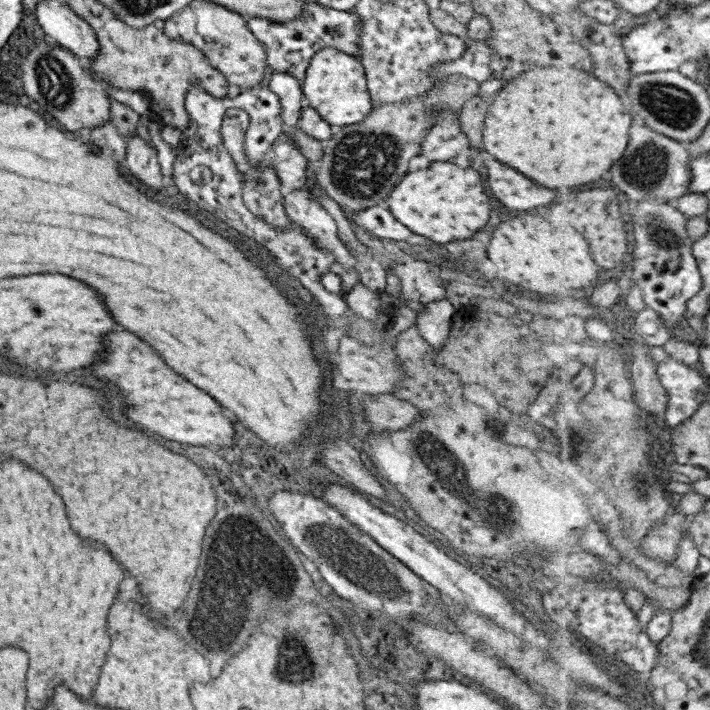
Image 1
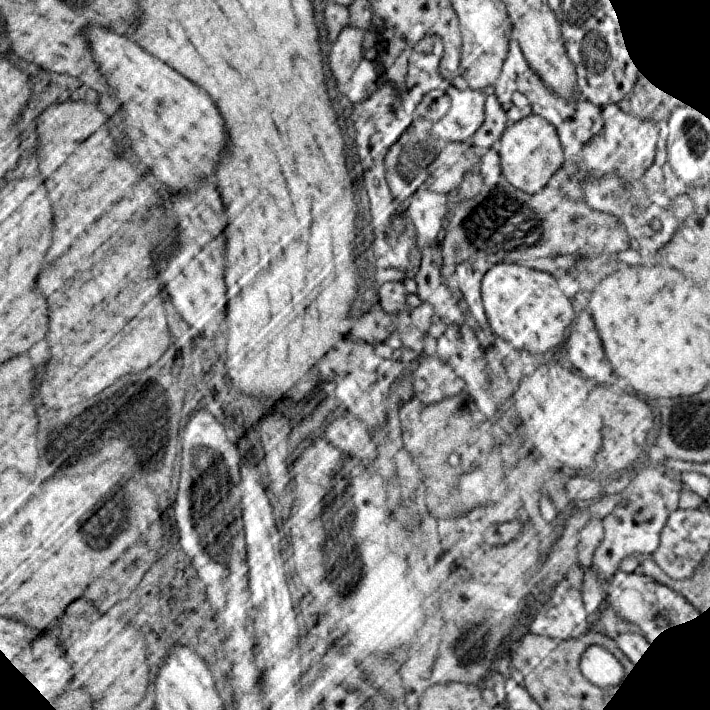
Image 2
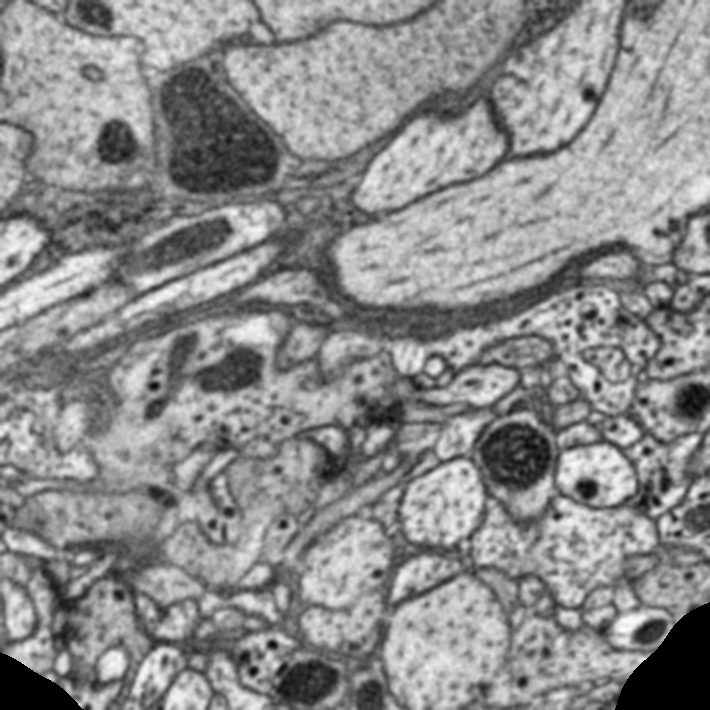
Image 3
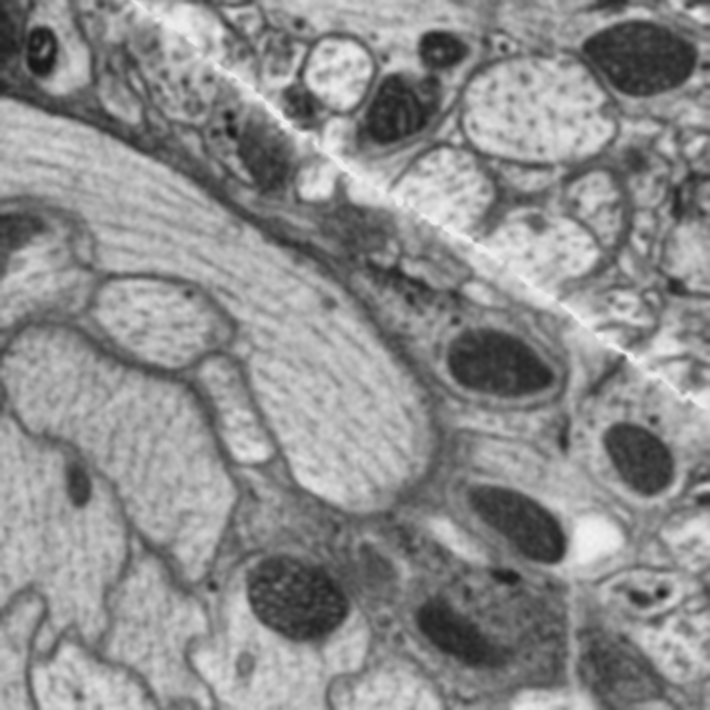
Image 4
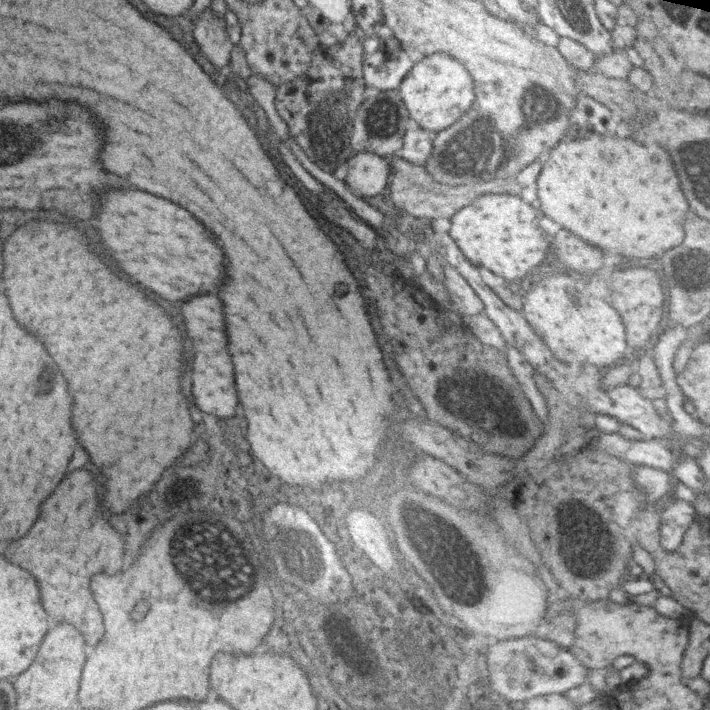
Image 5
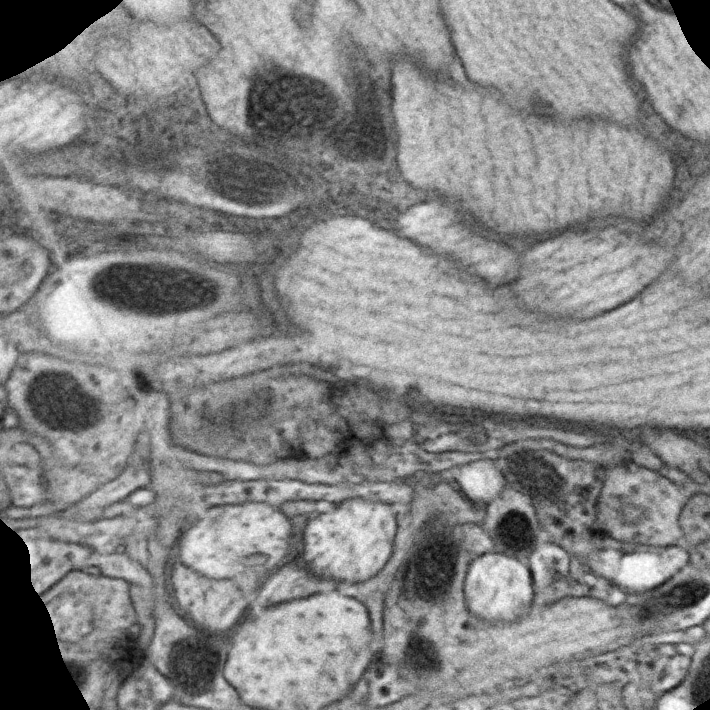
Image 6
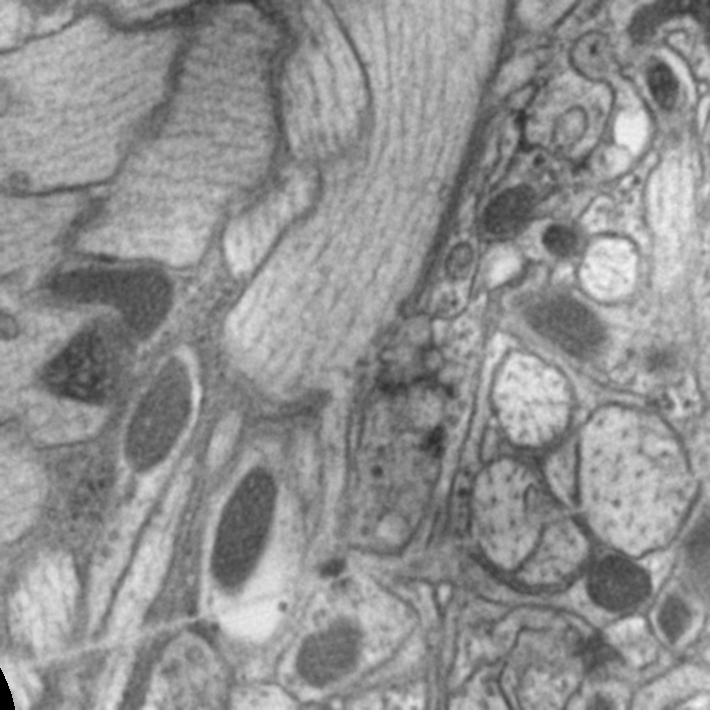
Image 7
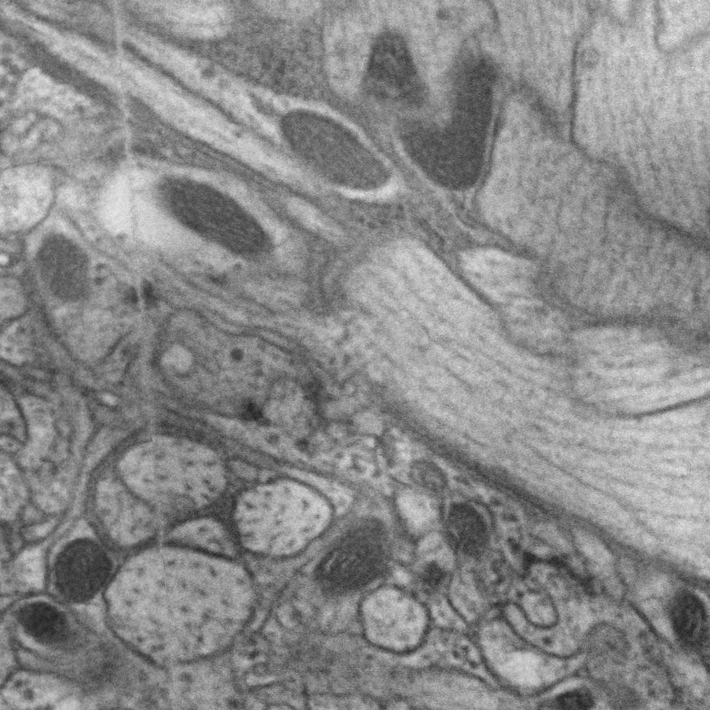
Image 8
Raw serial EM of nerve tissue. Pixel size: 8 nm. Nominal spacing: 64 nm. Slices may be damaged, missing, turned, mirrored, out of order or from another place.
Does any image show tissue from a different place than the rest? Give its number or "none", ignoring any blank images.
none

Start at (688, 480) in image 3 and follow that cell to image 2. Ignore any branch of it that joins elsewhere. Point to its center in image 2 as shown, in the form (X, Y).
(578, 123)

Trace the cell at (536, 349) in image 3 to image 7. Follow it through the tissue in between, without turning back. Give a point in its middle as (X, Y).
(539, 182)

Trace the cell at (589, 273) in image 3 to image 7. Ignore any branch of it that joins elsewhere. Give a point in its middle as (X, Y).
(515, 73)

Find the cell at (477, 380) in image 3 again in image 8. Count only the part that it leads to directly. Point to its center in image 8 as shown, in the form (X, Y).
(417, 509)

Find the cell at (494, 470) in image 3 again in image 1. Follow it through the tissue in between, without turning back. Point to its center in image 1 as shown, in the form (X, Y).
(362, 163)

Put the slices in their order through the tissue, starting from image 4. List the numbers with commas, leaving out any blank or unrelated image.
4, 5, 6, 7, 8, 2, 1, 3

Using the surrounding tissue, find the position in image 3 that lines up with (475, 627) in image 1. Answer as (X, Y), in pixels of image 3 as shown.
(60, 320)

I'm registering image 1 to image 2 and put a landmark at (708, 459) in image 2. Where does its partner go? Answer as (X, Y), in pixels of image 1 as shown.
(680, 182)

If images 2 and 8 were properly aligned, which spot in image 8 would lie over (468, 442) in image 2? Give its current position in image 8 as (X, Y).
(215, 384)

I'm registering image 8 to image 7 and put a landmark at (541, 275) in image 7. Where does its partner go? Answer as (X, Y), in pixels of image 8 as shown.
(398, 553)

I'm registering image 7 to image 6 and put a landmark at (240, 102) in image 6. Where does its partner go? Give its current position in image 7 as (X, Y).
(82, 407)

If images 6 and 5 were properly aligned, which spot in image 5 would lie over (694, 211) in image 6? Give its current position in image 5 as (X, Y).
(23, 197)

